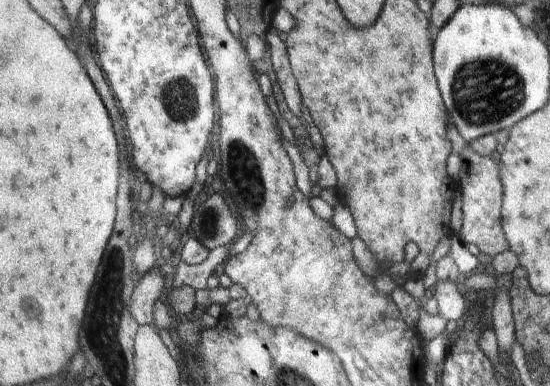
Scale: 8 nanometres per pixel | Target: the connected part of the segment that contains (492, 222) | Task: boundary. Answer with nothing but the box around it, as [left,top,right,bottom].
[459,143,511,260]

